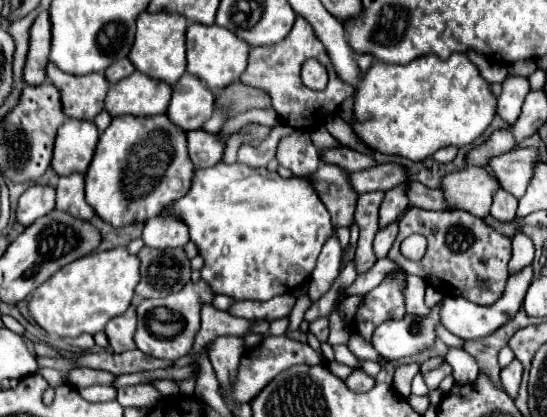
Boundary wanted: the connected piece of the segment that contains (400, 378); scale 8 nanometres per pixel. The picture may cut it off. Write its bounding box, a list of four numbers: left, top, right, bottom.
[393,364,420,398]

